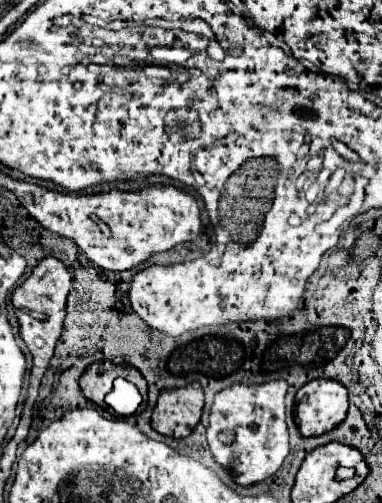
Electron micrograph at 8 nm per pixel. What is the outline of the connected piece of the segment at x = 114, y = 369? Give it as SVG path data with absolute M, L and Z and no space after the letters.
M109 361L95 363L95 365L91 365L91 367L83 373L79 385L81 385L83 395L85 395L91 403L95 403L95 405L99 405L99 407L105 409L107 405L103 403L103 399L105 399L105 395L113 389L113 381L115 381L117 377L123 377L123 379L135 383L135 387L139 389L141 397L147 401L147 381L143 379L143 375L141 375L137 369L133 369L133 367L129 367L129 365L115 365L115 363L109 363Z

